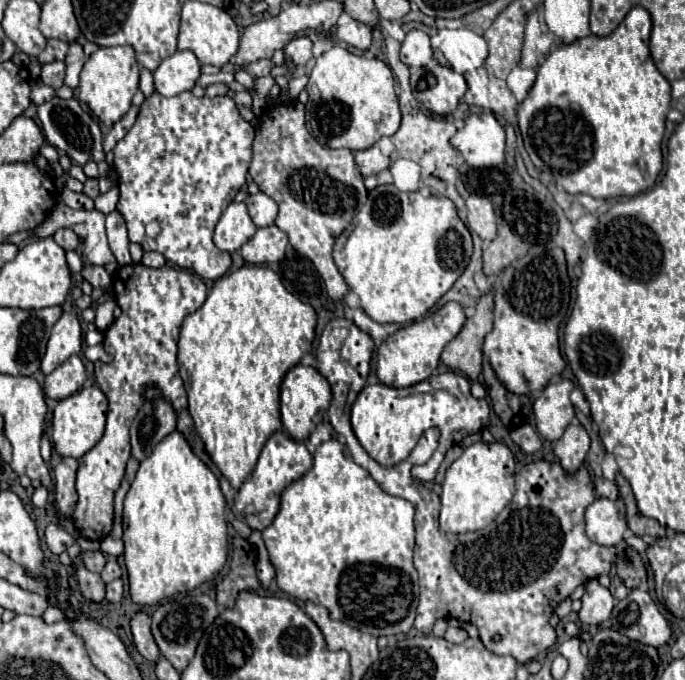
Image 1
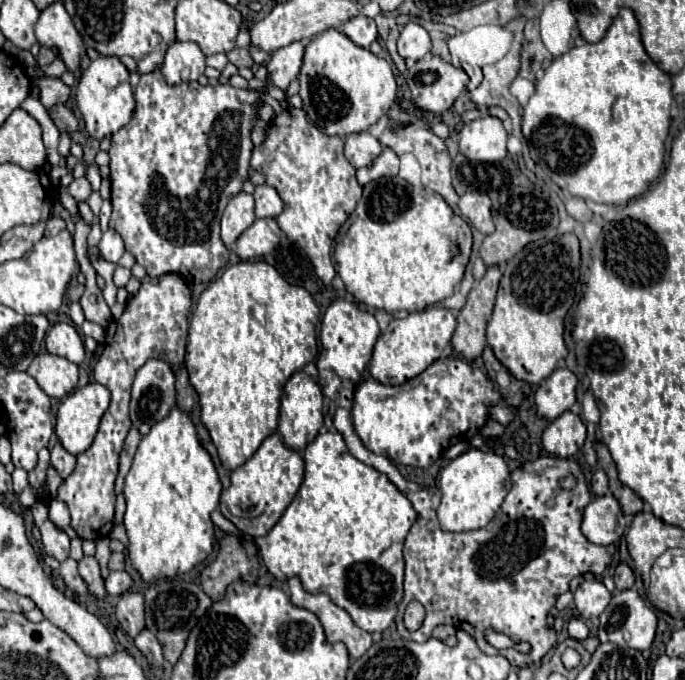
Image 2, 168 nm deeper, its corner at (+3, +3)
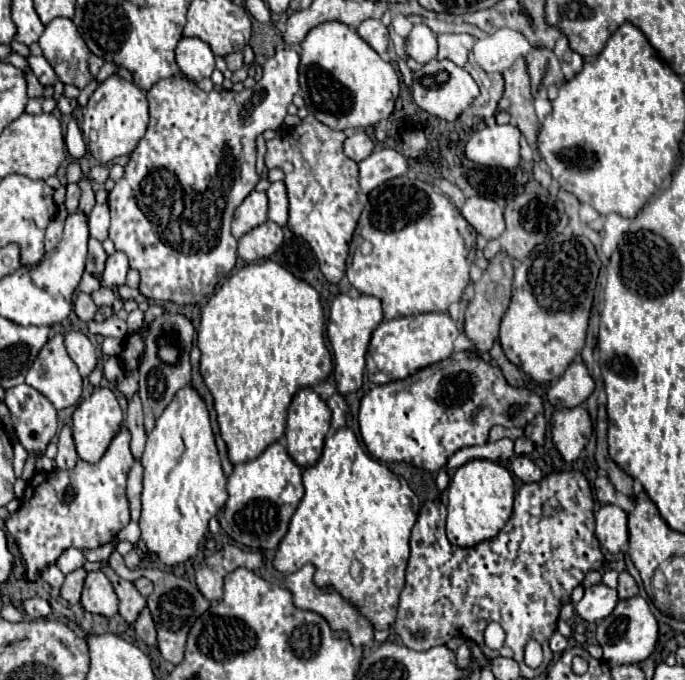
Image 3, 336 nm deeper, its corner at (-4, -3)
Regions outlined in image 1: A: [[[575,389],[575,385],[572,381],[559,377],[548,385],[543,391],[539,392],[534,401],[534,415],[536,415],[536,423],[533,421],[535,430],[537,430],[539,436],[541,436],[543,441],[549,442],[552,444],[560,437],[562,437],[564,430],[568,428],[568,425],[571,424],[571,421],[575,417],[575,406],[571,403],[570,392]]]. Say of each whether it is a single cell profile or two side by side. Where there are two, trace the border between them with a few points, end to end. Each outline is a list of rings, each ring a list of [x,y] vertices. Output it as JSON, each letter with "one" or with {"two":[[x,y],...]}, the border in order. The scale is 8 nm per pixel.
{"A":"one"}

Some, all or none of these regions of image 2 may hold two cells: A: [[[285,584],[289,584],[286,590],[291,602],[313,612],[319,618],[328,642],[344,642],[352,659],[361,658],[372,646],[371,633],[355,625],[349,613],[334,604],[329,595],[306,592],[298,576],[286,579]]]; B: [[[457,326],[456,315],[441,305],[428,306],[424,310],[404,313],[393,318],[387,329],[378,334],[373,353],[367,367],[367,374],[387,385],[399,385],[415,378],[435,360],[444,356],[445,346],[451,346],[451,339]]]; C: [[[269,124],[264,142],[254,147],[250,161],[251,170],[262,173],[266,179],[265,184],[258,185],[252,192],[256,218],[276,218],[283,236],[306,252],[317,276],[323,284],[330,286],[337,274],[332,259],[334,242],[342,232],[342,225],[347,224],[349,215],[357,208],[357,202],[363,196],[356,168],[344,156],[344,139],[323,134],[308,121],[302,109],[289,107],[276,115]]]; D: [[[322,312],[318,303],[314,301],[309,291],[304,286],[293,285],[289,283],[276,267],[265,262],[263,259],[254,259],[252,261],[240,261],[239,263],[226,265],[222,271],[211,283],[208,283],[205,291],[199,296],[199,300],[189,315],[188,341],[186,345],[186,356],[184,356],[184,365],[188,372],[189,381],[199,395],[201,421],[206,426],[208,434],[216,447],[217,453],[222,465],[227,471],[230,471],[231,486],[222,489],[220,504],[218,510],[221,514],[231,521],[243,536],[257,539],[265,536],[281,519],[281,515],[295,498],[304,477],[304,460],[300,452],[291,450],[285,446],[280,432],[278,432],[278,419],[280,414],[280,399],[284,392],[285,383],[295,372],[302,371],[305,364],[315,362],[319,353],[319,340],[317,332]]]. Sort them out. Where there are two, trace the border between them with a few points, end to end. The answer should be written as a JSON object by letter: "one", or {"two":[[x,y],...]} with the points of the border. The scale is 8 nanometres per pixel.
{"A":"one","B":"one","C":{"two":[[265,183],[276,191],[283,205],[276,219]]},"D":{"two":[[277,431],[273,431],[246,460],[230,471]]}}

